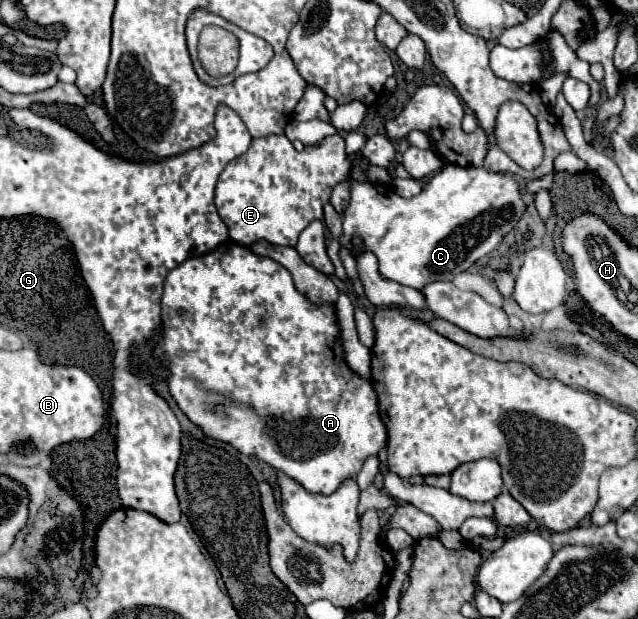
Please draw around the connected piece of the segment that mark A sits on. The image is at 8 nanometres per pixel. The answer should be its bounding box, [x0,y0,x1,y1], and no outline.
[155,240,387,496]

